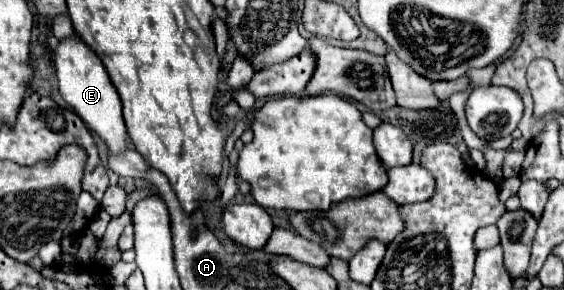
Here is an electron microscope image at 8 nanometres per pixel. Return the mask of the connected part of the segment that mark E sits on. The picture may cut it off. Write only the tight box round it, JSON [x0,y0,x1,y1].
[55,38,129,154]

